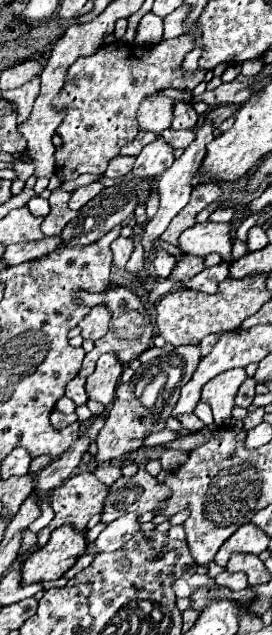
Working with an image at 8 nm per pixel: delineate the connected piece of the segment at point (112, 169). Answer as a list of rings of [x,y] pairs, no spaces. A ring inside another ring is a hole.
[[[118,155],[118,157],[114,157],[110,161],[110,165],[108,165],[108,169],[106,169],[104,175],[110,177],[110,179],[116,179],[116,177],[122,177],[122,175],[130,173],[132,167],[134,167],[134,157],[122,157],[122,155]]]

